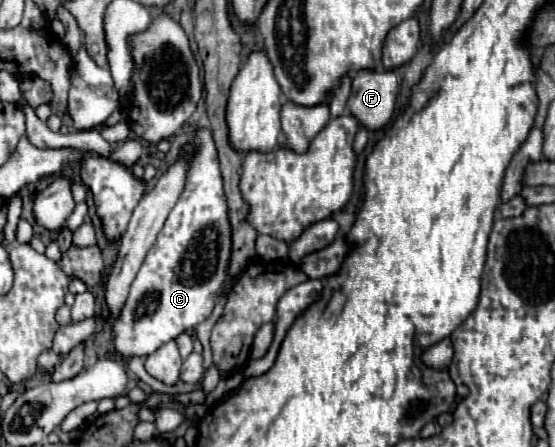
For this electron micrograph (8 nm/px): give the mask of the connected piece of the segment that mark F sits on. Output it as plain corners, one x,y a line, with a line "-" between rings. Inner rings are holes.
357,71
347,101
351,115
367,131
383,129
393,117
399,83
393,71

